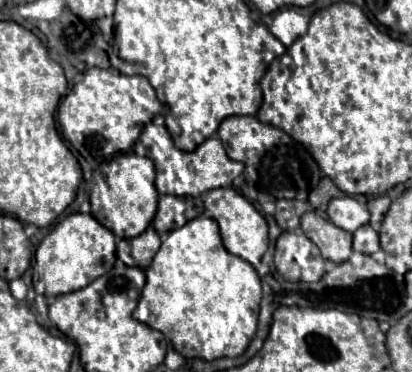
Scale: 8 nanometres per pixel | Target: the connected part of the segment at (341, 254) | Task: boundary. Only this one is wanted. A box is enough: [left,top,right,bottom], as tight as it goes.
[300,211,352,263]

